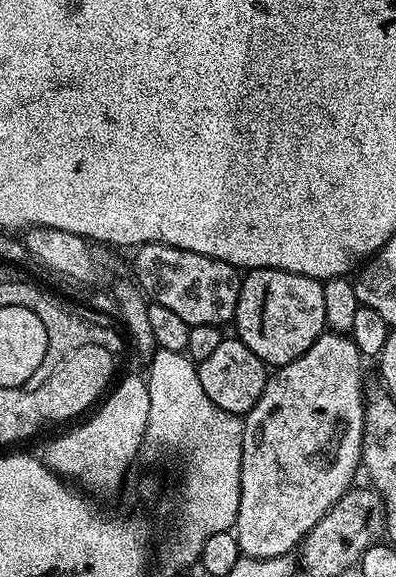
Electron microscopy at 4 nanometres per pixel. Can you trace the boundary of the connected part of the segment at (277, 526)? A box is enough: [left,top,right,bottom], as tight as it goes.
[234,330,365,560]

